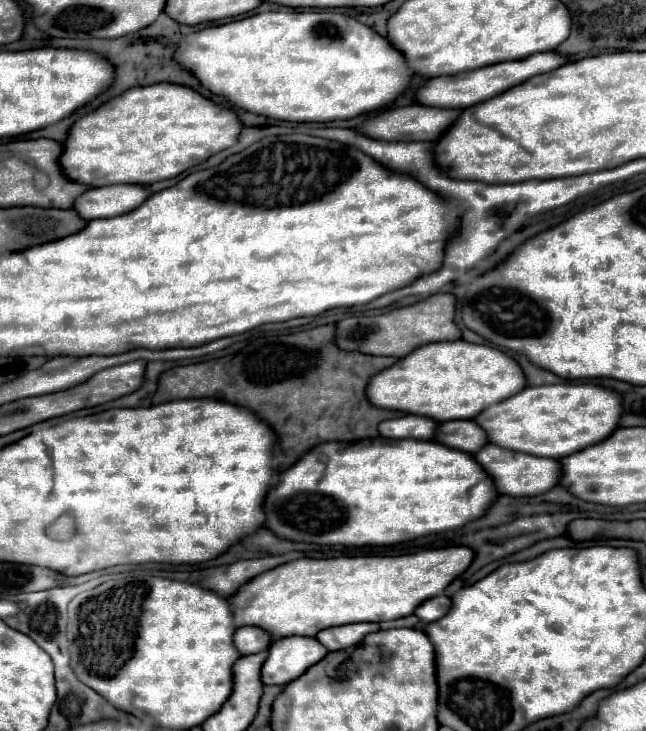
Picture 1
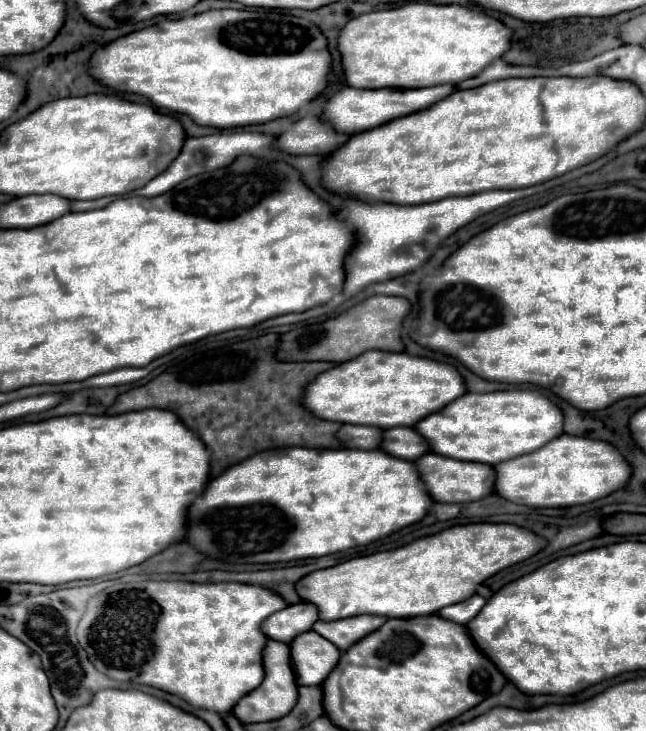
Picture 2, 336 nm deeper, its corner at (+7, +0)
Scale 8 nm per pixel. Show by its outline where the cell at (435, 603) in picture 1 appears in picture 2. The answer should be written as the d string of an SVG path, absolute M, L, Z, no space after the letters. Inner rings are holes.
M473 595L473 597L465 599L463 603L455 603L455 605L451 605L451 607L445 607L443 611L439 611L439 615L441 615L443 619L449 619L449 621L455 621L455 623L465 625L465 623L469 623L469 621L483 609L485 603L487 603L485 597Z

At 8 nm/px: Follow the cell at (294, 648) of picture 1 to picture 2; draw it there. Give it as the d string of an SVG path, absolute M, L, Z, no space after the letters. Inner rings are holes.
M315 631L297 635L291 641L297 685L323 685L323 679L327 679L329 671L337 665L339 655L339 649L321 635L315 635Z

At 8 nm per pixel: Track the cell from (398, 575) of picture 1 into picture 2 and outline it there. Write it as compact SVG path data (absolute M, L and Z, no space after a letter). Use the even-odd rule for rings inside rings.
M453 525L435 535L415 539L409 545L315 571L297 583L297 591L305 601L319 607L323 621L365 613L387 617L431 615L451 603L469 599L485 579L533 557L545 545L547 541L541 535L519 525Z

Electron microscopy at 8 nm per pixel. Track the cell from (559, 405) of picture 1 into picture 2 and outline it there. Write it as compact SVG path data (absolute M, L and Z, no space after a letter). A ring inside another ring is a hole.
M495 391L495 393L465 393L443 411L427 415L415 423L415 431L431 443L431 451L459 461L481 461L495 465L519 455L537 451L545 443L563 433L563 413L545 395L537 391Z

